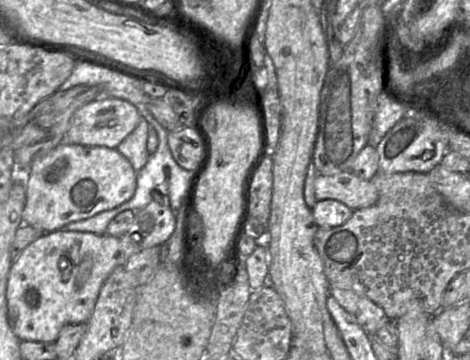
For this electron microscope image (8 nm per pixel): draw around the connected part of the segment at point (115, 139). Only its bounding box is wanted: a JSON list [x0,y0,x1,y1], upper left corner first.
[63,97,140,148]

